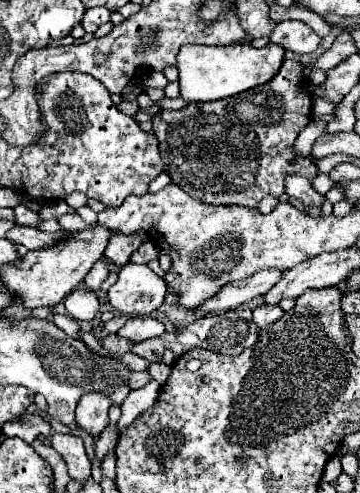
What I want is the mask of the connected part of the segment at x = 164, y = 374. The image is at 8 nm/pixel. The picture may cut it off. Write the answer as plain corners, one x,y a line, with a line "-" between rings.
156,362
156,364
152,364
152,366
148,368
148,372
150,372
150,376
152,376
154,380
158,380
160,386
164,386
166,380
168,380
168,376
170,376
170,366
166,366
166,364
162,364
162,362

